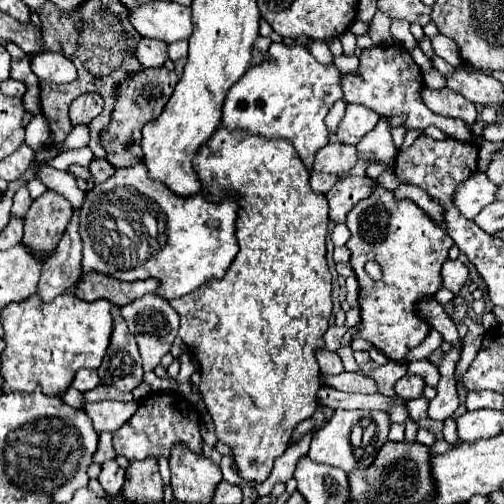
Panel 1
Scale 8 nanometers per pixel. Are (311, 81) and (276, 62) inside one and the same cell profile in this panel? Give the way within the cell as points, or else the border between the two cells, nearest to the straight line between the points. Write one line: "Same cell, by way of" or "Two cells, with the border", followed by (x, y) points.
Same cell, by way of (294, 75)

